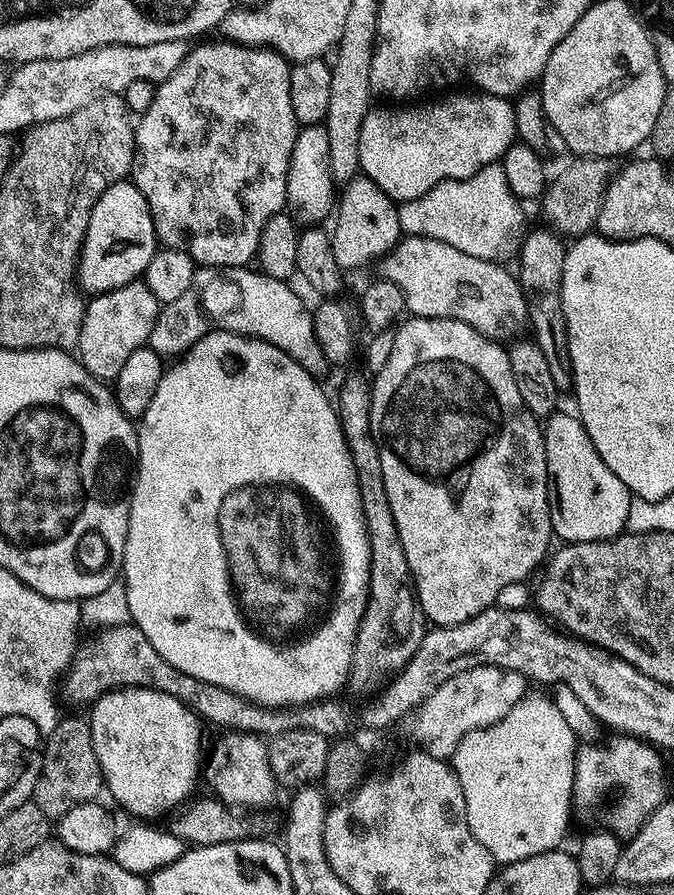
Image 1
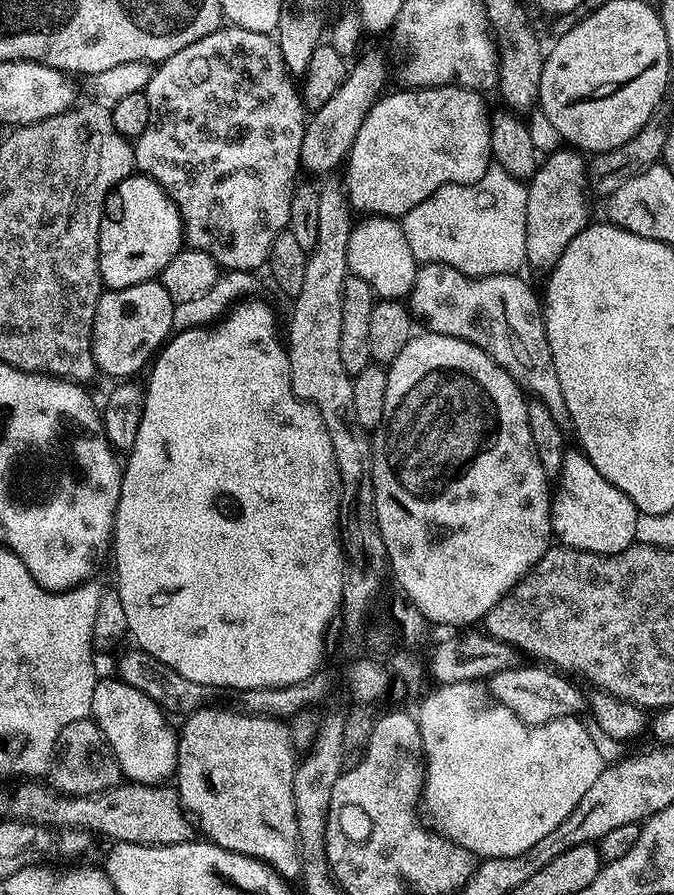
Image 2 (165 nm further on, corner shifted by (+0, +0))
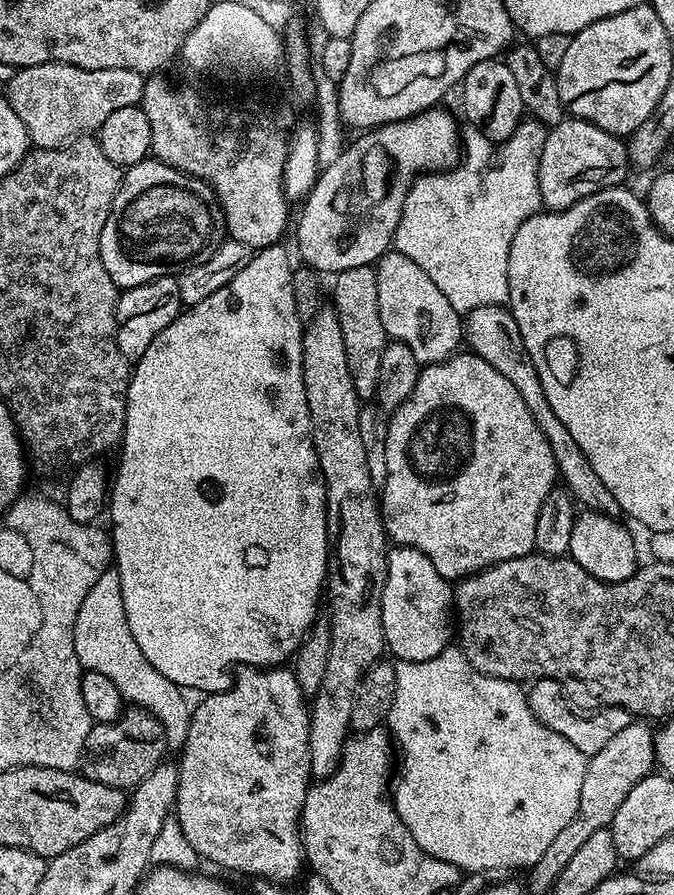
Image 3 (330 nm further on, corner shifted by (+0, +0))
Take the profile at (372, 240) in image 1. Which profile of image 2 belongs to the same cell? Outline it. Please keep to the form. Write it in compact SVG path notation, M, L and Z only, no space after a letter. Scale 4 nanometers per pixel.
M369 217L365 221L362 224L357 223L350 234L349 273L367 280L379 299L403 301L411 297L418 261L410 250L410 242L406 242L403 223L391 217Z

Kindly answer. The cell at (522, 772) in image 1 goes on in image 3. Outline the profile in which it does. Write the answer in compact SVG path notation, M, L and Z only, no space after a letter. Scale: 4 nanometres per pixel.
M446 647L440 654L425 661L401 660L395 665L395 669L396 689L388 711L386 728L398 749L398 756L400 752L401 760L400 777L397 778L396 784L394 780L390 799L406 830L410 830L414 842L418 842L418 846L422 846L426 854L442 862L450 862L464 874L496 872L499 868L531 869L532 865L538 862L538 858L546 854L550 842L554 842L554 837L566 827L566 822L570 822L574 814L578 814L578 798L582 794L582 778L586 778L588 757L582 754L582 750L578 750L578 746L570 746L570 742L566 742L562 734L542 726L542 722L534 718L525 689L517 681L494 678L474 670L474 666L470 666L459 647Z

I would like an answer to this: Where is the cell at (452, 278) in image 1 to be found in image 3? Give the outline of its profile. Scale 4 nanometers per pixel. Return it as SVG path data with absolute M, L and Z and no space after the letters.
M491 304L482 306L478 310L470 310L463 317L462 323L464 325L463 339L466 341L467 347L475 355L490 362L490 366L494 366L494 370L498 370L498 374L502 374L502 378L506 378L510 382L510 386L514 386L514 390L518 390L518 394L522 394L522 402L526 402L526 410L530 410L534 422L538 422L542 434L546 434L546 442L550 442L556 471L563 487L567 488L568 495L577 505L584 504L580 506L587 511L601 512L602 515L613 518L619 517L621 511L614 494L610 494L610 490L606 490L602 478L598 478L594 466L590 466L590 458L586 458L586 454L582 454L582 446L578 446L578 442L574 442L570 430L566 430L566 426L562 426L562 422L558 422L558 416L554 414L554 410L550 410L550 402L546 402L544 387L534 370L528 351L524 348L522 338L518 334L518 324L514 322L507 307Z

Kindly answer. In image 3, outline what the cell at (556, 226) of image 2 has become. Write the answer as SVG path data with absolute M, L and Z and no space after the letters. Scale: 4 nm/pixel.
M565 118L560 124L548 128L548 137L542 146L542 158L538 166L540 203L545 209L560 212L598 190L623 185L627 181L624 179L627 178L628 172L630 173L628 146L621 137L610 134L585 120Z

